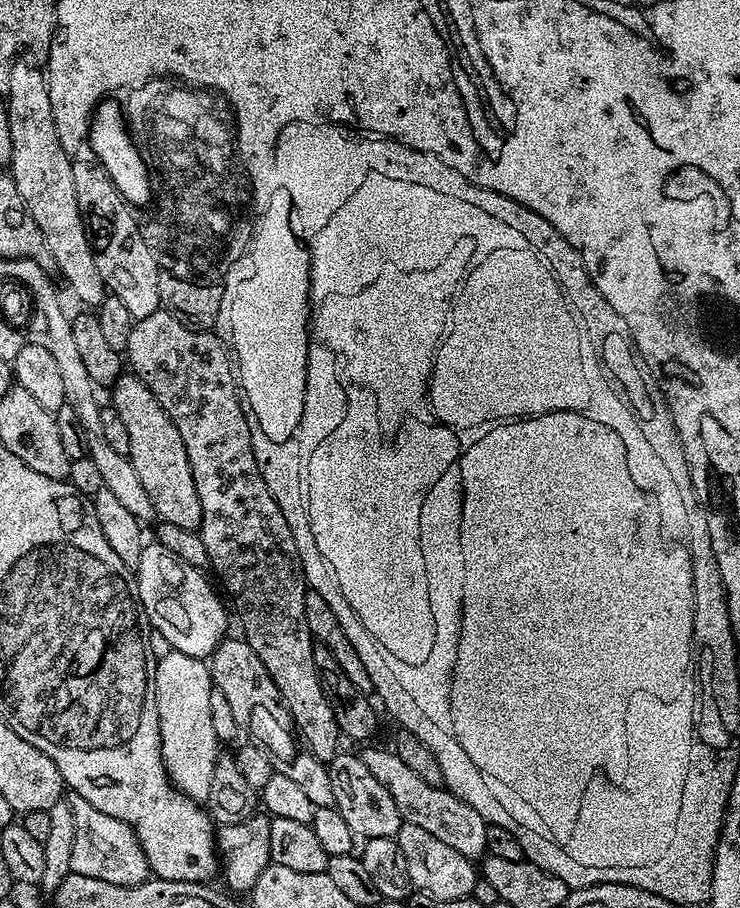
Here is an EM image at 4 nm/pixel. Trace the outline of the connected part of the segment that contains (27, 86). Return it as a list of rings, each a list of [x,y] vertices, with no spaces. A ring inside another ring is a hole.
[[[24,58],[17,59],[10,70],[10,86],[6,93],[8,121],[10,122],[10,142],[12,143],[12,159],[10,175],[18,186],[18,194],[28,207],[28,212],[38,222],[38,230],[42,230],[42,238],[48,247],[51,263],[56,263],[58,271],[64,275],[68,288],[81,300],[81,305],[97,306],[106,295],[104,279],[98,274],[96,253],[92,251],[92,241],[88,239],[84,229],[84,216],[78,210],[78,194],[74,194],[74,170],[72,160],[62,150],[62,142],[58,142],[58,130],[54,130],[54,109],[50,107],[50,90],[43,71],[40,72]]]

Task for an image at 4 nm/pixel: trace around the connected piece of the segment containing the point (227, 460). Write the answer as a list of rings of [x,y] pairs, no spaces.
[[[161,310],[133,323],[126,364],[132,367],[129,368],[131,375],[143,382],[150,394],[154,394],[154,398],[158,398],[162,410],[170,414],[174,426],[178,426],[178,434],[182,434],[186,458],[190,458],[190,470],[194,474],[194,486],[198,486],[198,502],[202,502],[202,522],[198,529],[202,546],[206,546],[211,571],[216,571],[215,579],[224,583],[223,591],[228,591],[236,603],[236,612],[244,627],[242,639],[248,643],[250,650],[254,650],[254,654],[258,654],[258,658],[262,658],[266,674],[274,678],[280,700],[292,716],[293,729],[306,742],[314,758],[325,762],[333,760],[341,751],[342,735],[335,722],[331,704],[320,685],[319,670],[314,664],[314,641],[310,626],[306,626],[306,585],[298,546],[252,453],[252,425],[238,391],[230,352],[215,331],[199,332],[187,328],[178,322],[178,318]]]

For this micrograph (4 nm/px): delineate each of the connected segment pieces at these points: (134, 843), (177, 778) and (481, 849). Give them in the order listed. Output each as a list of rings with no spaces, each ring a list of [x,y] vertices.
[[[69,795],[67,802],[74,814],[74,854],[70,858],[72,871],[86,874],[86,878],[114,882],[114,886],[134,886],[149,879],[146,854],[135,832],[126,822],[110,818],[110,814],[102,814],[98,806],[90,806],[90,802],[81,796]]]
[[[170,651],[156,660],[154,698],[158,706],[160,745],[164,769],[173,785],[197,802],[207,801],[214,778],[214,762],[218,741],[210,718],[212,675],[207,663],[199,656]]]
[[[368,748],[365,752],[359,753],[362,762],[366,762],[366,770],[374,774],[390,790],[390,798],[394,798],[394,806],[398,806],[400,819],[405,824],[422,826],[422,830],[427,830],[429,834],[434,834],[434,838],[446,842],[453,850],[458,850],[468,860],[479,861],[486,853],[486,830],[488,825],[484,823],[478,813],[473,808],[466,806],[454,794],[450,794],[447,788],[430,786],[430,782],[422,782],[402,758],[396,756],[395,751],[384,748]]]

